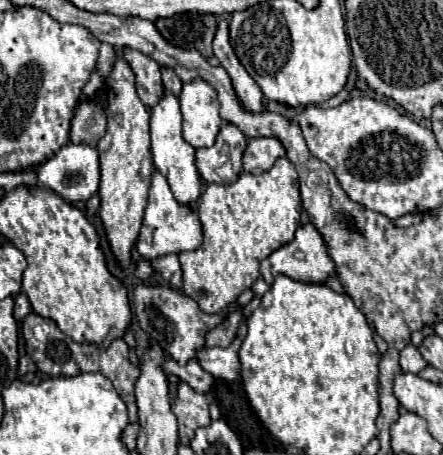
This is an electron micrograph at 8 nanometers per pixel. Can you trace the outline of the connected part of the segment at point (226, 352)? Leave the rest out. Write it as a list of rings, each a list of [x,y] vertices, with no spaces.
[[[247,319],[239,325],[235,342],[229,348],[201,348],[197,352],[197,362],[203,370],[213,374],[215,378],[223,378],[227,382],[235,382],[241,378],[241,364],[239,364],[239,346],[247,333]]]

